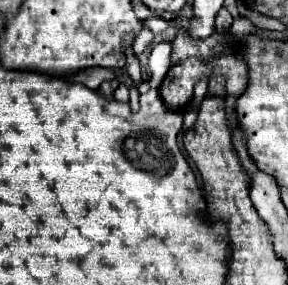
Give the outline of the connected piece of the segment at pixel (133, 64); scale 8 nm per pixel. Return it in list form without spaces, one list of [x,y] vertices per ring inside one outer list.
[[[132,43],[126,45],[126,55],[128,55],[128,65],[126,65],[128,67],[128,73],[130,73],[131,79],[138,86],[142,82],[142,75],[138,59],[132,53]]]

